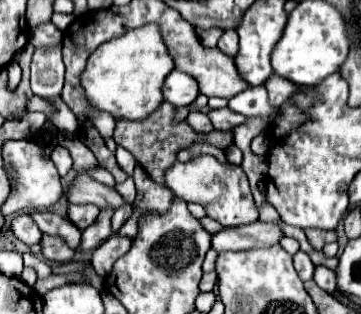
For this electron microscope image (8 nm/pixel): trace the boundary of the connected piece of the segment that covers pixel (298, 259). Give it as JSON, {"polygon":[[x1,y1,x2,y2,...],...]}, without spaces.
{"polygon":[[298,251,294,255,294,267,296,267,296,271,298,271,298,275,300,275,302,281,310,281,312,275,314,275,314,269,316,269,314,263,310,261,310,257,304,251]]}

